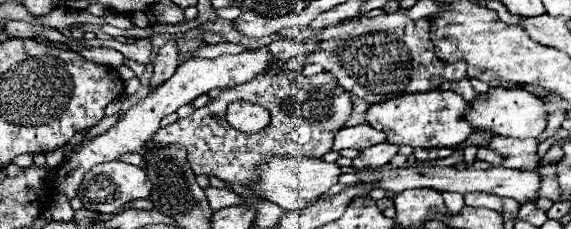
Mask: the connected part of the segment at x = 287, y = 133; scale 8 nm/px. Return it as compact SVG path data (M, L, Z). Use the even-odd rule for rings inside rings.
M279 62L257 74L251 82L235 88L211 90L209 102L195 110L187 118L179 118L167 128L159 128L151 138L153 146L167 148L169 144L181 144L187 148L187 162L195 176L215 176L229 184L249 188L257 180L257 166L265 164L269 156L291 156L291 158L321 158L331 152L333 136L345 126L351 116L351 96L345 92L335 76L321 72L305 76L303 72L285 72ZM231 100L247 100L261 104L271 112L271 124L257 134L243 134L231 128L225 120L225 108Z

